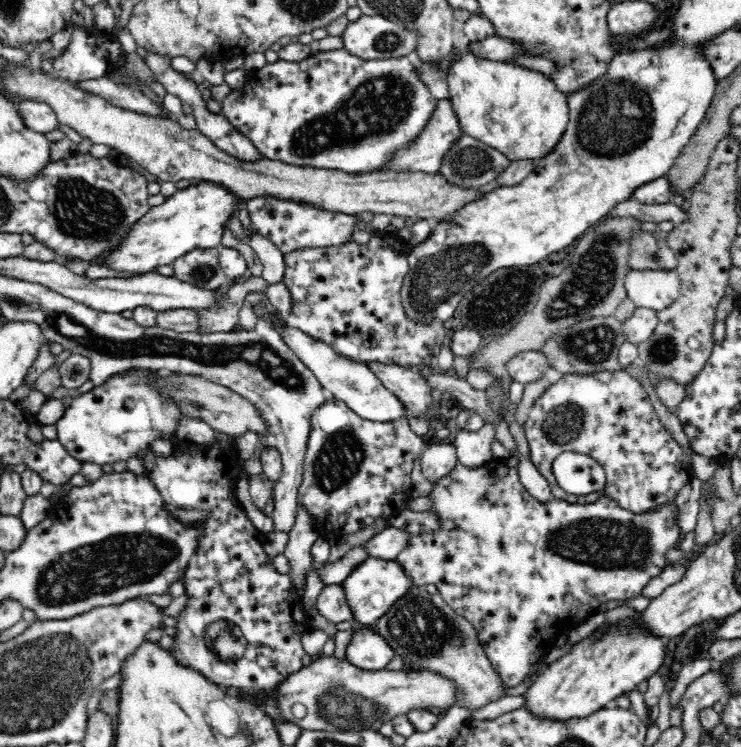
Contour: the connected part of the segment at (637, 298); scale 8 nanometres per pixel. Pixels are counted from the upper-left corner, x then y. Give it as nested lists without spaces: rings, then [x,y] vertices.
[[[632,270],[624,279],[624,287],[637,308],[652,309],[658,314],[680,298],[681,281],[675,270]]]

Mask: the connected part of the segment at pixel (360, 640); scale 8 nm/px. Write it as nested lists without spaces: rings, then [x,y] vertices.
[[[363,627],[354,629],[345,651],[346,660],[358,668],[371,671],[384,669],[394,655],[383,636]]]

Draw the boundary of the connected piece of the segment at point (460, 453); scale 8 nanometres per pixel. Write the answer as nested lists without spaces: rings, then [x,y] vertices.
[[[484,422],[478,431],[456,433],[452,443],[457,452],[457,461],[468,468],[480,468],[482,464],[490,461],[492,455],[490,444],[495,439],[495,424]]]

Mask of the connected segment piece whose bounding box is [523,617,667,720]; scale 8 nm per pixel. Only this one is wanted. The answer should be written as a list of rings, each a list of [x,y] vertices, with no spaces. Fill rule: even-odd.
[[[634,617],[618,622],[611,627],[592,633],[573,644],[570,651],[544,668],[531,687],[524,693],[524,707],[528,707],[541,720],[574,720],[592,716],[593,712],[613,705],[615,698],[626,695],[636,689],[640,682],[648,680],[658,673],[667,656],[666,641],[662,637],[652,635],[648,629],[642,629]]]

